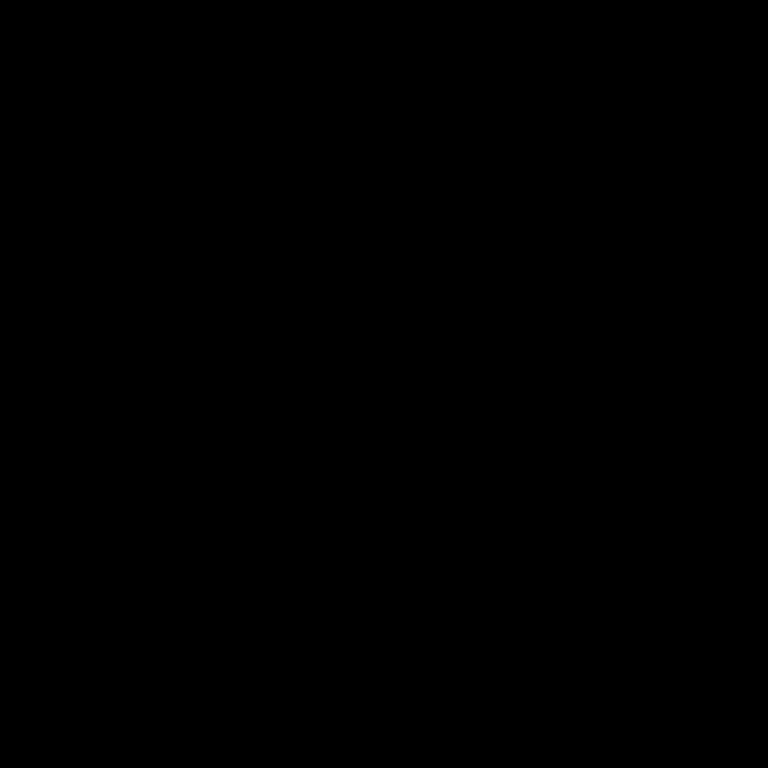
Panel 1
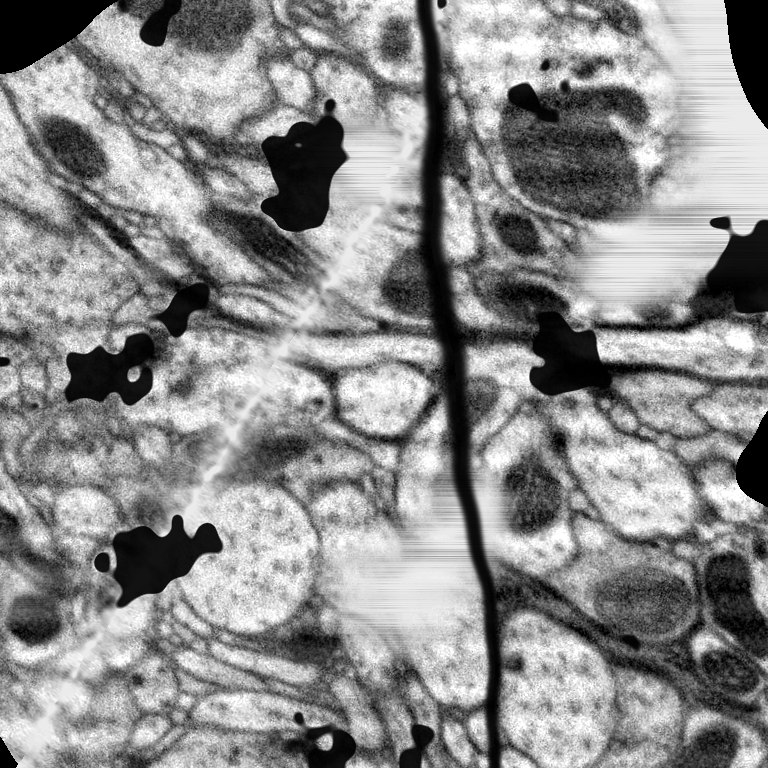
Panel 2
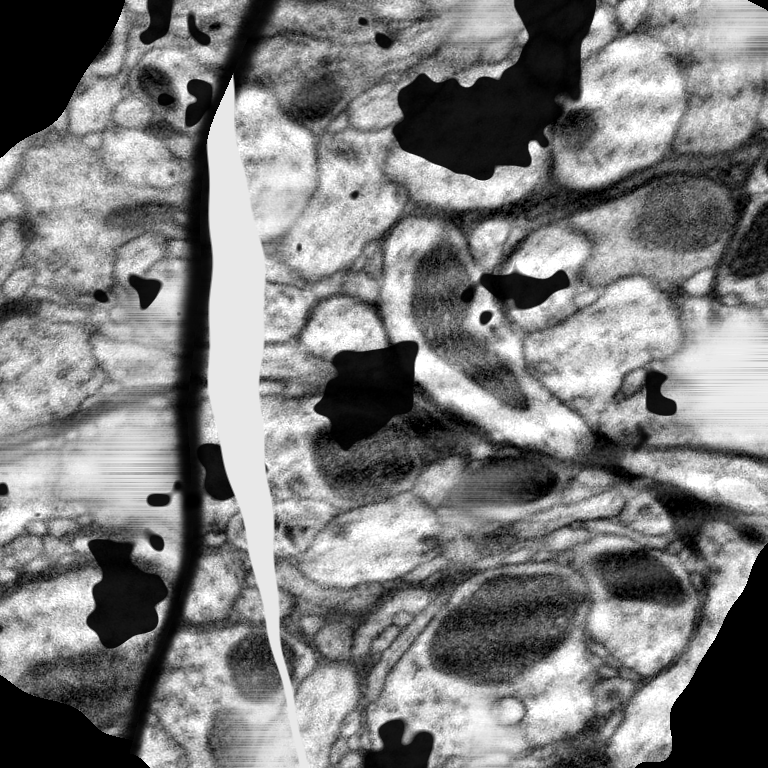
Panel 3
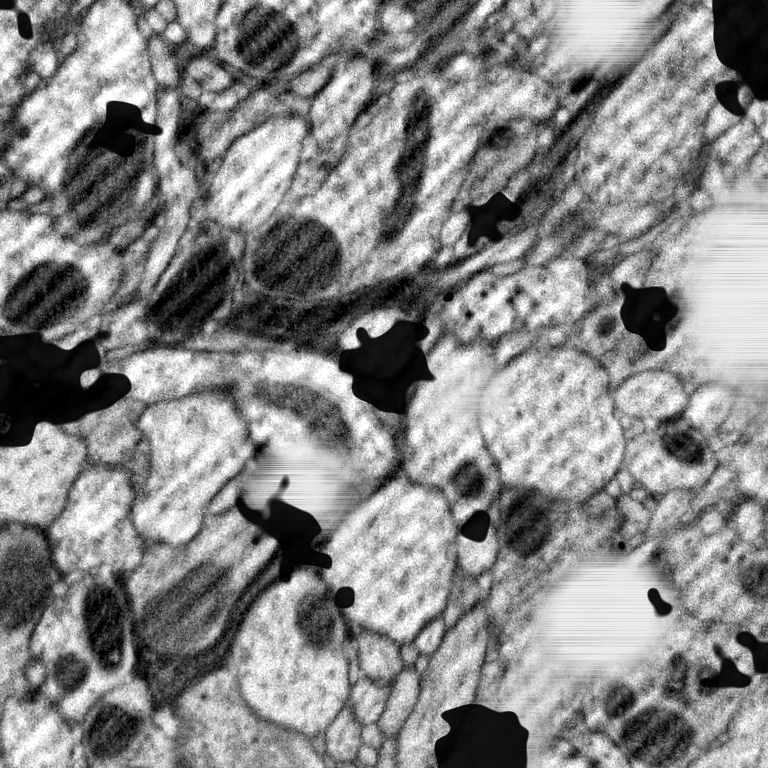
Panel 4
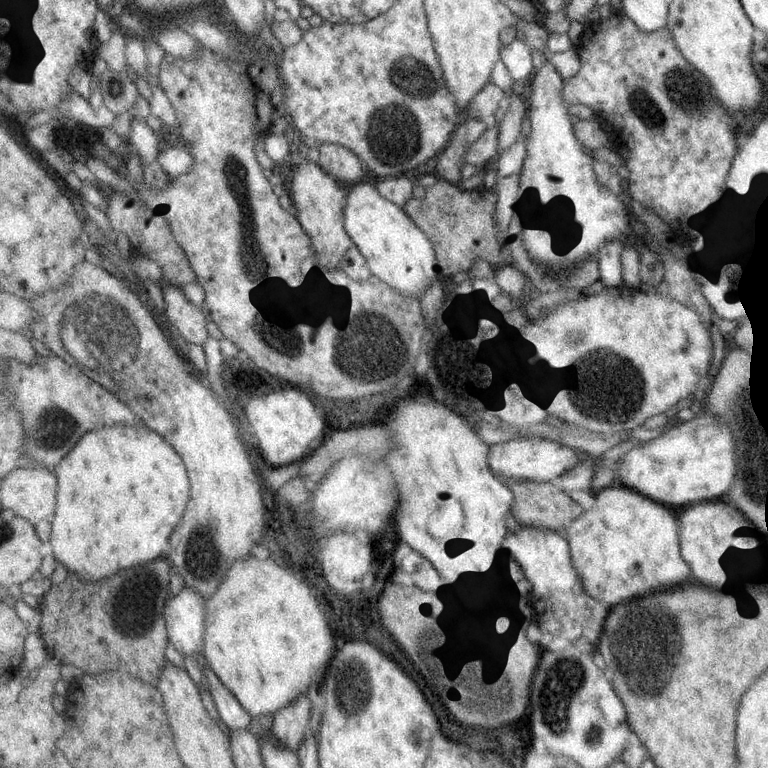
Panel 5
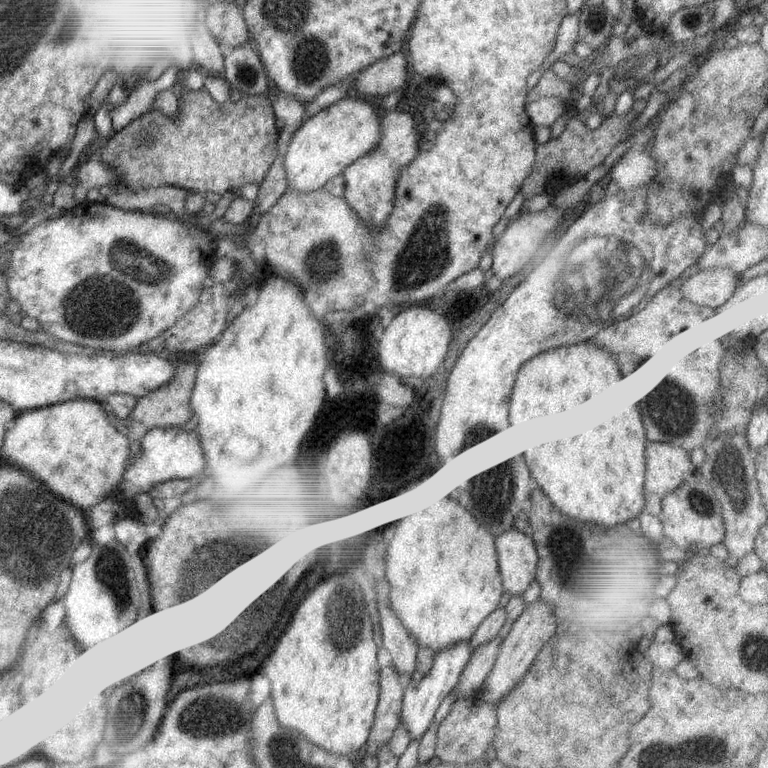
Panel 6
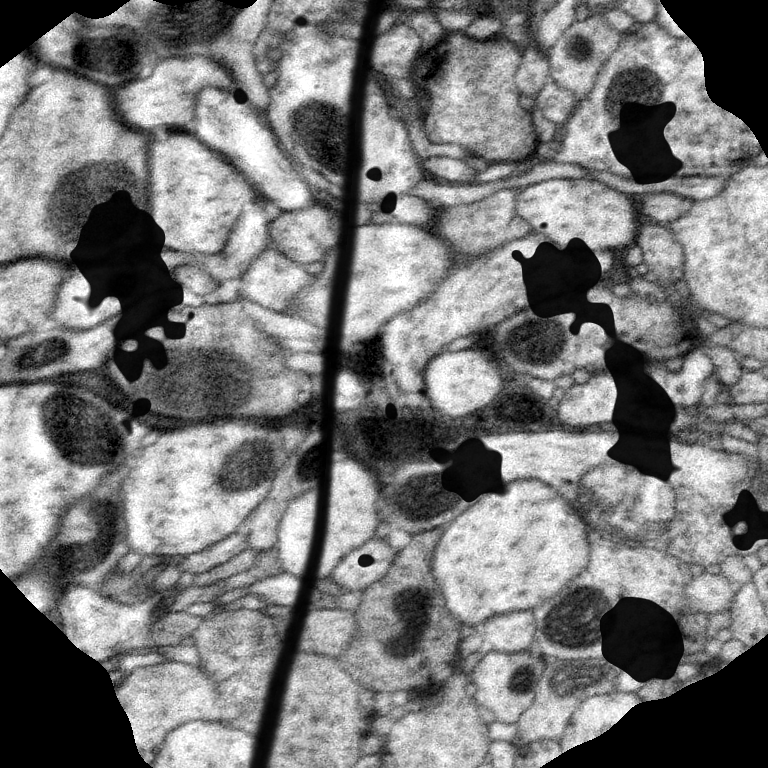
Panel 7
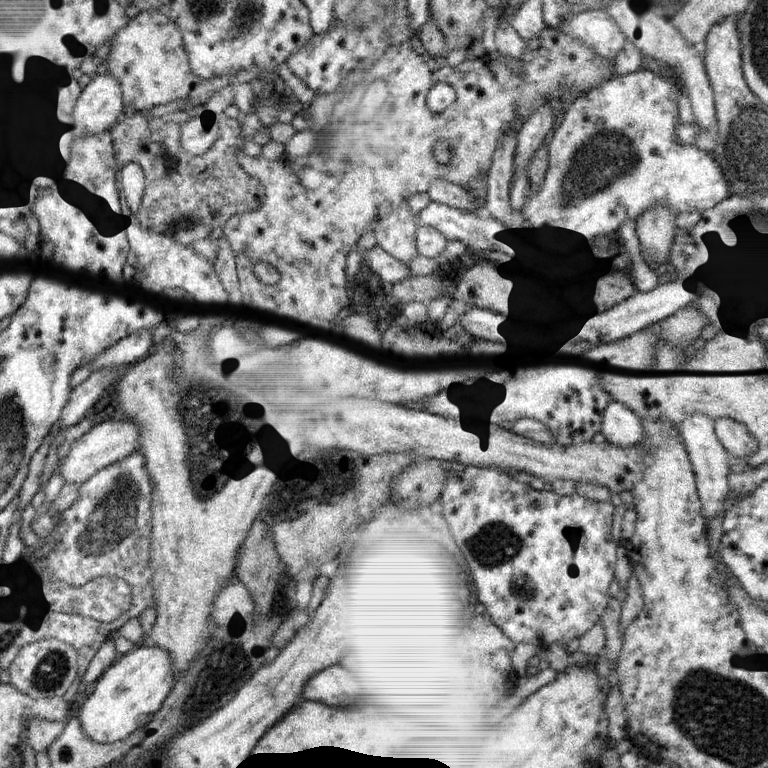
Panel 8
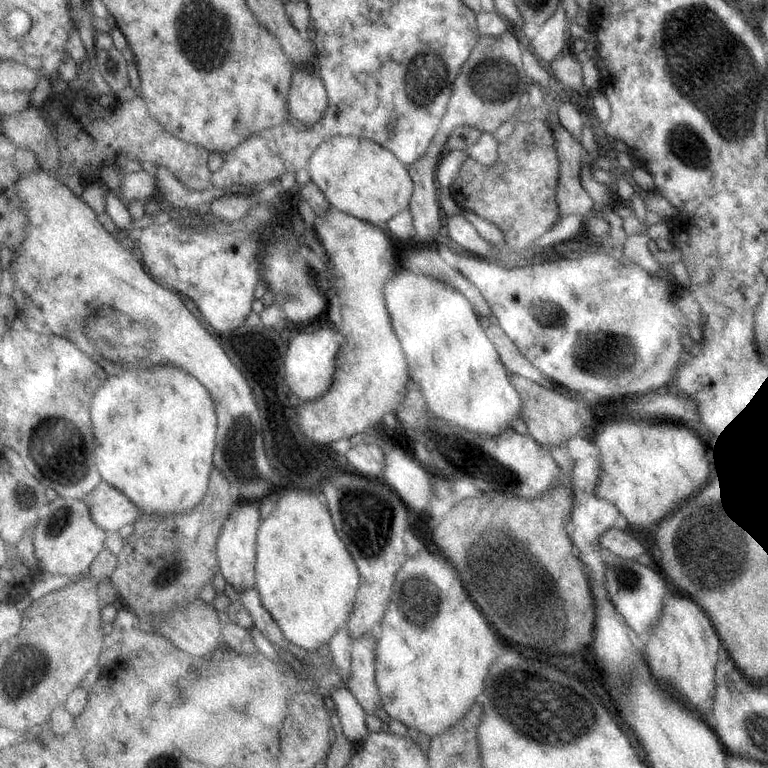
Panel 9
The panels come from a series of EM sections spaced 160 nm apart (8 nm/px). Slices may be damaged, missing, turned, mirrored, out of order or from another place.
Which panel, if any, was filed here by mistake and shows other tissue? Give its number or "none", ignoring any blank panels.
8

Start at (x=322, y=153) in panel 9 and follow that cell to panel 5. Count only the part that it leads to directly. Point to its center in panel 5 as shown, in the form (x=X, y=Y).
(x=396, y=252)

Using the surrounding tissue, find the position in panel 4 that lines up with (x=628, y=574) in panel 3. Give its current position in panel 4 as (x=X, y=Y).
(x=28, y=297)

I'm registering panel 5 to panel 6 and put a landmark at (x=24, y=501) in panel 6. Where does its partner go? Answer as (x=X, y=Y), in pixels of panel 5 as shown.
(x=650, y=596)

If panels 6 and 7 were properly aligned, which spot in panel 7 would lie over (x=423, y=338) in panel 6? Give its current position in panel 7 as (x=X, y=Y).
(x=451, y=387)

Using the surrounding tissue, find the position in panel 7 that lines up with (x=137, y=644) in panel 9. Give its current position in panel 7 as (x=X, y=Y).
(x=380, y=692)

